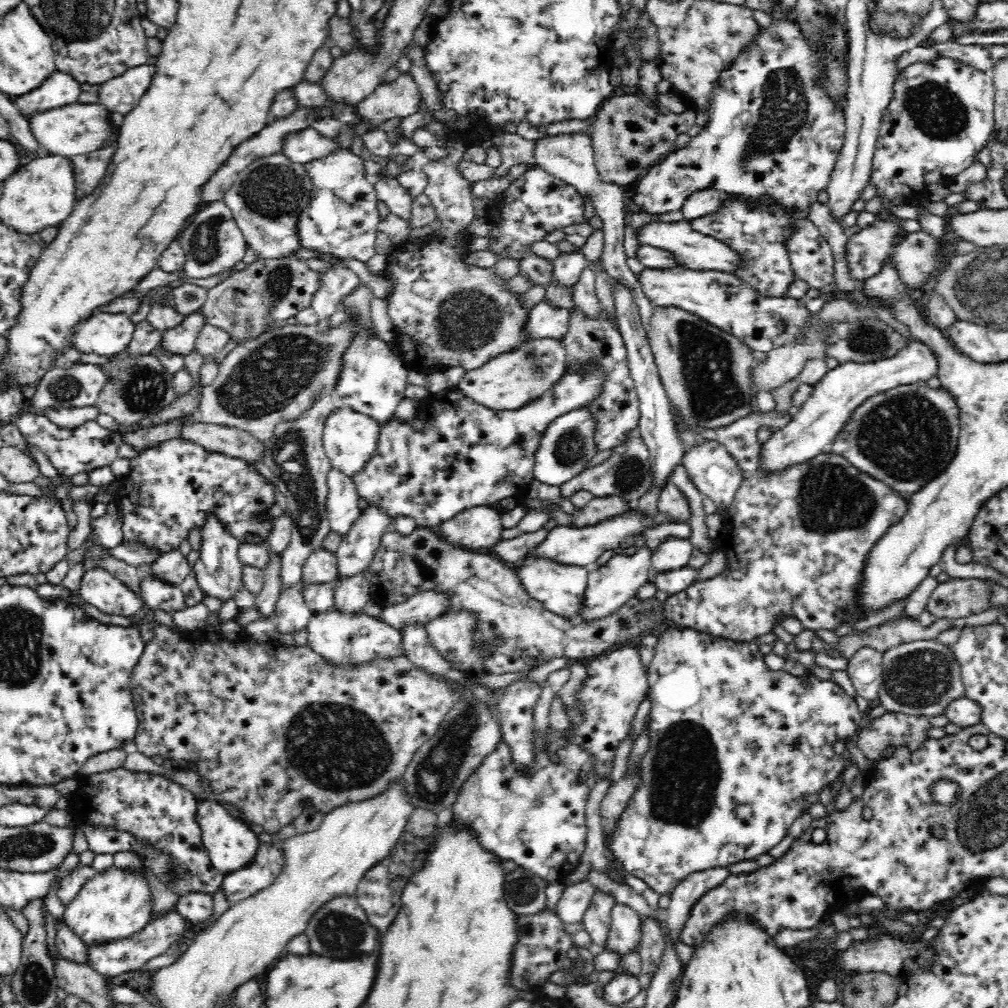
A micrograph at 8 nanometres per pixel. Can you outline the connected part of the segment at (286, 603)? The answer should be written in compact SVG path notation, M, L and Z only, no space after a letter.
M300 584L280 594L273 619L282 634L296 634L307 627L312 613L305 604Z

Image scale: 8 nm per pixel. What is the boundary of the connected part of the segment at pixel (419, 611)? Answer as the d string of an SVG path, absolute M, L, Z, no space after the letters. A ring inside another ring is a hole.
M422 593L412 596L407 602L383 608L379 618L396 630L408 625L426 625L449 606L449 598L440 593Z

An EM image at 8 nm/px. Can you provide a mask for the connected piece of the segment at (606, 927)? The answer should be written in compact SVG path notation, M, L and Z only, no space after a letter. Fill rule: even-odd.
M597 889L593 894L592 902L583 914L582 920L584 929L592 937L592 944L608 948L610 927L612 926L611 912L616 903L612 895L608 895L602 890Z

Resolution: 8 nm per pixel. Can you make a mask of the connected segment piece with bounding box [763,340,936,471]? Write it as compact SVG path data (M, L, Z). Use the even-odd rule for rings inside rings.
M910 340L895 357L866 364L847 362L829 369L822 380L813 385L810 398L794 412L794 420L779 432L772 433L764 444L764 467L768 471L780 471L781 468L815 458L830 447L852 418L855 409L867 398L894 386L927 381L934 375L936 357L932 356L926 345L914 340Z

